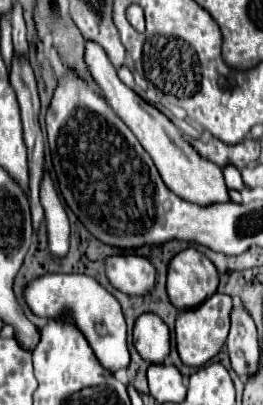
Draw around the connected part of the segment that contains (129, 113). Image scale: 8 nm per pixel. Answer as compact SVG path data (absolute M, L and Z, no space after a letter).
M86 42L86 64L90 66L94 82L100 86L100 92L106 98L106 102L120 116L120 120L134 132L138 142L144 146L144 150L154 160L164 184L176 196L180 196L186 202L198 204L198 206L230 202L222 168L212 162L206 162L206 158L198 156L198 152L186 142L186 138L180 134L180 130L158 108L144 102L134 90L130 90L126 84L122 84L116 74L116 68L108 62L106 52L96 42Z

